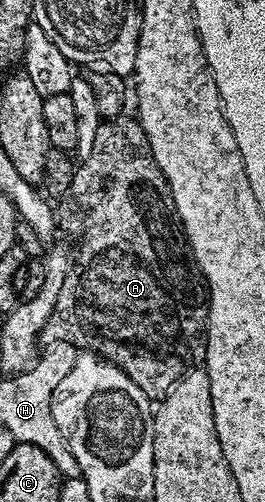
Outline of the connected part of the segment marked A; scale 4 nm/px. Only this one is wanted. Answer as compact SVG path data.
M120 116L100 121L97 128L97 136L93 140L93 148L89 148L89 156L82 159L75 167L73 184L65 196L67 202L61 210L61 226L68 230L75 238L80 238L79 251L73 254L71 266L67 269L65 280L61 284L61 292L57 292L57 304L53 308L53 316L45 324L41 335L44 343L68 342L76 348L90 348L100 358L107 359L115 366L120 366L145 392L145 396L152 400L162 400L167 393L187 375L190 370L196 369L205 358L205 335L207 333L207 303L208 295L201 285L199 266L195 263L195 255L191 253L191 244L187 241L187 233L183 231L183 224L179 221L179 213L175 207L175 201L171 195L169 184L157 168L157 164L151 155L151 149L147 143L145 132L141 124L134 117Z

